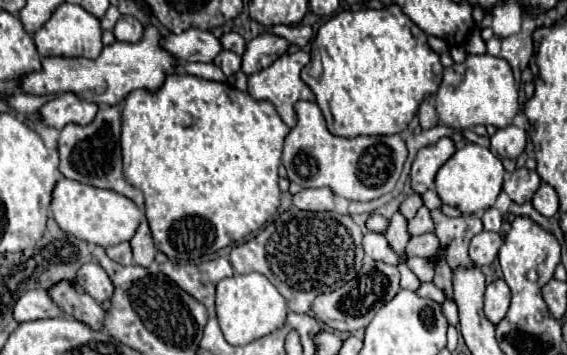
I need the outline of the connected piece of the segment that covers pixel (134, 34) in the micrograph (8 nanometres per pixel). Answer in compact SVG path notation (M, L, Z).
M121 16L113 30L119 42L139 42L143 38L143 32L145 32L143 24L133 16Z

